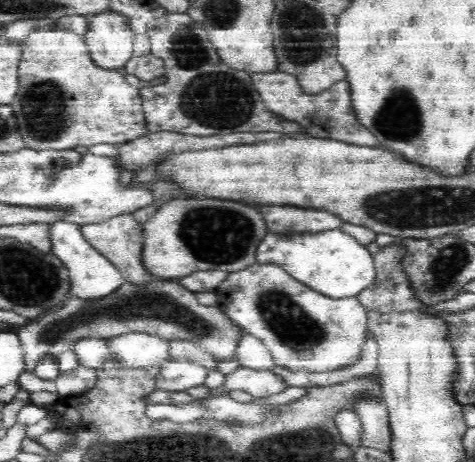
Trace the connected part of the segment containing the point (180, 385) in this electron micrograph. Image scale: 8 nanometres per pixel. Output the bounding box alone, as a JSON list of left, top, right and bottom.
[155,360,207,392]

